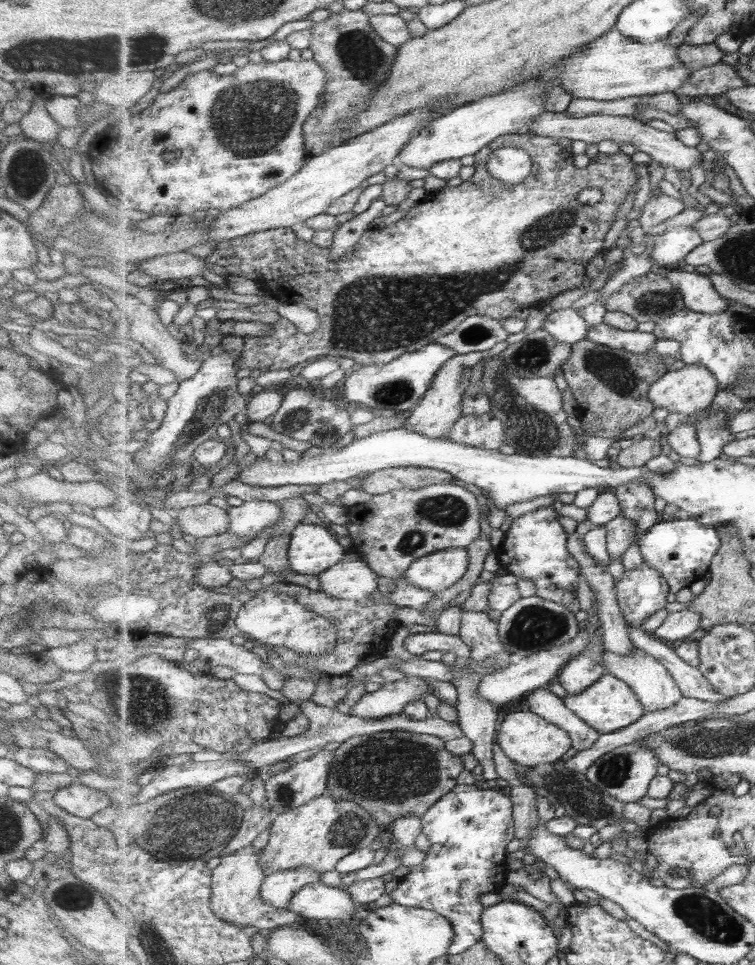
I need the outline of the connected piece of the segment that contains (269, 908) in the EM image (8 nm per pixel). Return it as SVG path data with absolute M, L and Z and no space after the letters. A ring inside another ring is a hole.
M261 844L222 857L221 864L214 868L212 886L212 909L225 922L237 926L255 926L263 933L279 927L293 924L293 912L285 908L277 908L262 899L260 890L266 874L259 864L262 853Z

